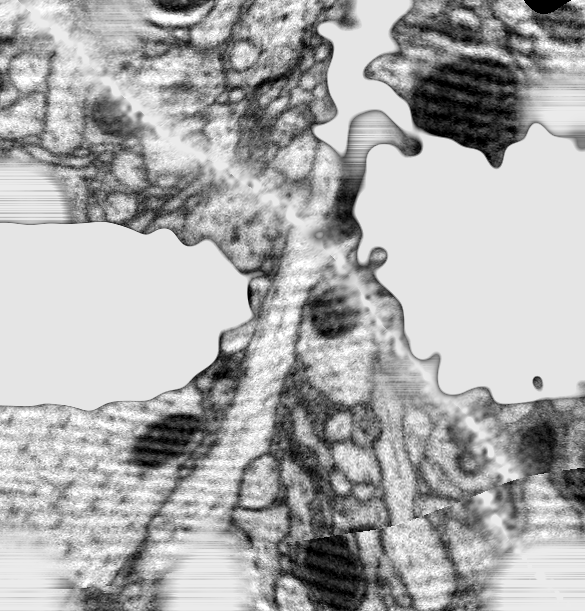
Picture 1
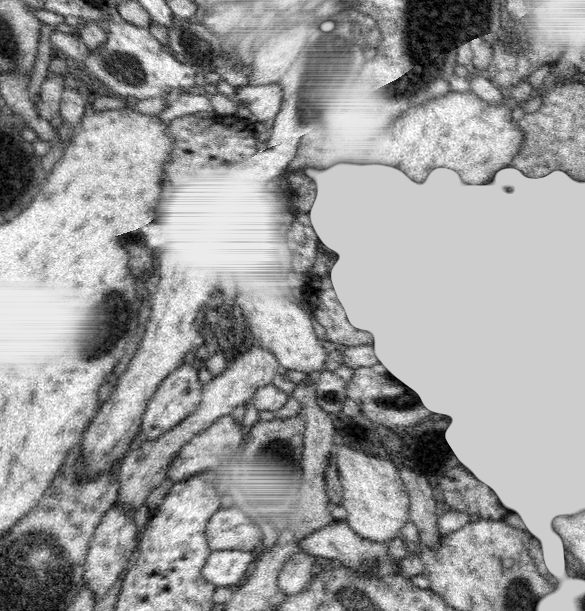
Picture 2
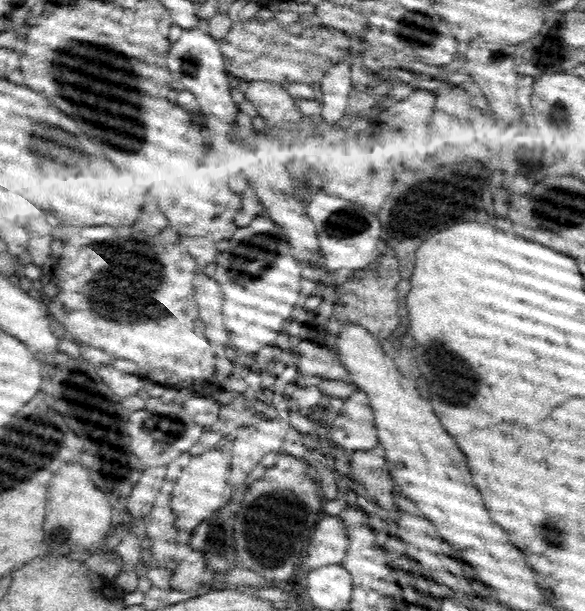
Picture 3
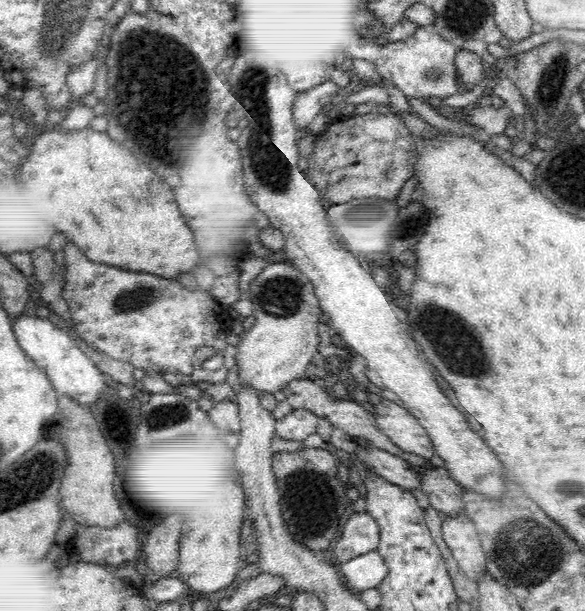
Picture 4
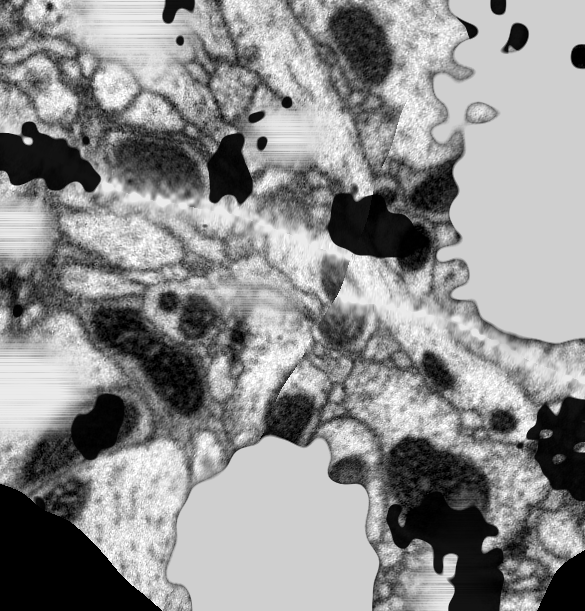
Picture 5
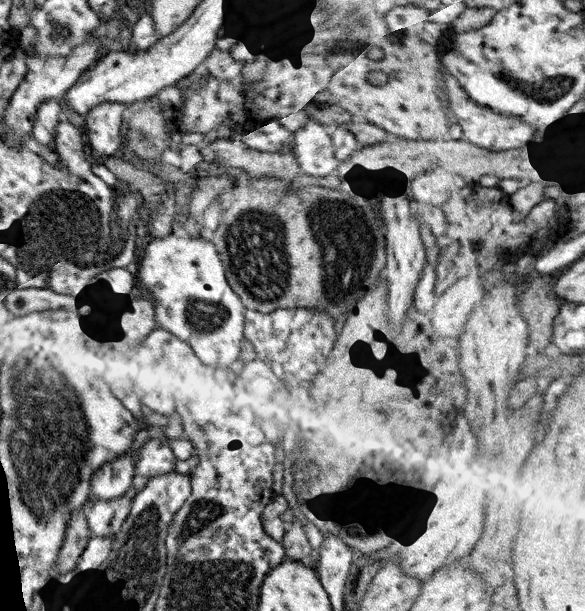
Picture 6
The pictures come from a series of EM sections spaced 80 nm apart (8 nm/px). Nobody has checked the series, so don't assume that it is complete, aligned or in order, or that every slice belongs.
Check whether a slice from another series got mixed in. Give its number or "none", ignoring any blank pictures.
6

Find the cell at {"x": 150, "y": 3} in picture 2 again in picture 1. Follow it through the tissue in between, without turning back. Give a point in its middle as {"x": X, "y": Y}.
{"x": 222, "y": 126}

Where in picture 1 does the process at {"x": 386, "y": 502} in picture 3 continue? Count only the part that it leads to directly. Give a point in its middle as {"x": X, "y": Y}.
{"x": 263, "y": 527}

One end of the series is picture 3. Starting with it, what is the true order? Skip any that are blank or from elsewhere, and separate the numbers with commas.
3, 5, 1, 4, 2

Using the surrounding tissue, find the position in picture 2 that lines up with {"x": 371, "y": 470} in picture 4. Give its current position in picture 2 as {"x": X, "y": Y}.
{"x": 207, "y": 456}

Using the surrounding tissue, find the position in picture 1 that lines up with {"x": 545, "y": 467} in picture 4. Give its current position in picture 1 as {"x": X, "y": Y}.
{"x": 85, "y": 556}

